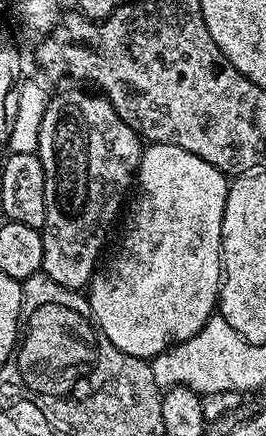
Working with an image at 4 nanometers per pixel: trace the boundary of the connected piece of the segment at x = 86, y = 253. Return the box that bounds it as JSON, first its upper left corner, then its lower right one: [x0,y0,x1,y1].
[38,89,142,292]

